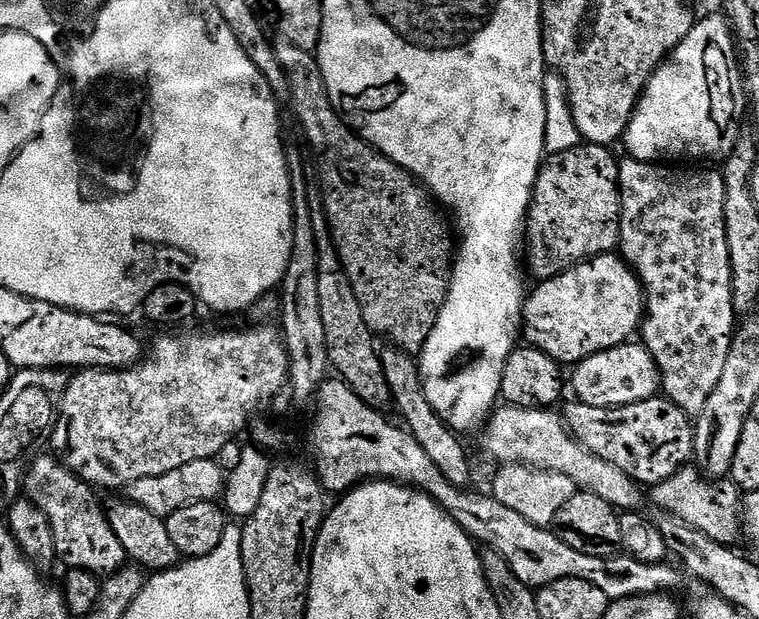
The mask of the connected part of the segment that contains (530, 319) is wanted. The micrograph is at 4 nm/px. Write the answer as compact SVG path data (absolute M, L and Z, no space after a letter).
M605 254L602 256L594 256L591 260L578 264L575 268L571 268L564 272L561 276L556 276L553 280L546 280L535 285L537 288L531 289L530 295L524 301L524 322L523 331L526 333L526 340L529 345L535 346L544 352L545 355L555 360L561 366L575 366L581 364L586 358L590 358L599 352L605 352L611 348L617 348L619 344L629 343L633 339L632 336L637 335L638 329L641 327L642 321L646 315L646 297L644 289L640 283L639 276L624 263L623 259L616 254Z

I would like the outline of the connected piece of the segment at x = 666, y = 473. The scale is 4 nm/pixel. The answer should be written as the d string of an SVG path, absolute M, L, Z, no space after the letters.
M657 394L637 404L627 404L625 408L609 408L602 415L601 409L590 408L579 402L571 402L562 411L571 433L598 458L626 474L637 485L660 484L668 480L683 466L694 452L694 424L688 415L672 400Z

